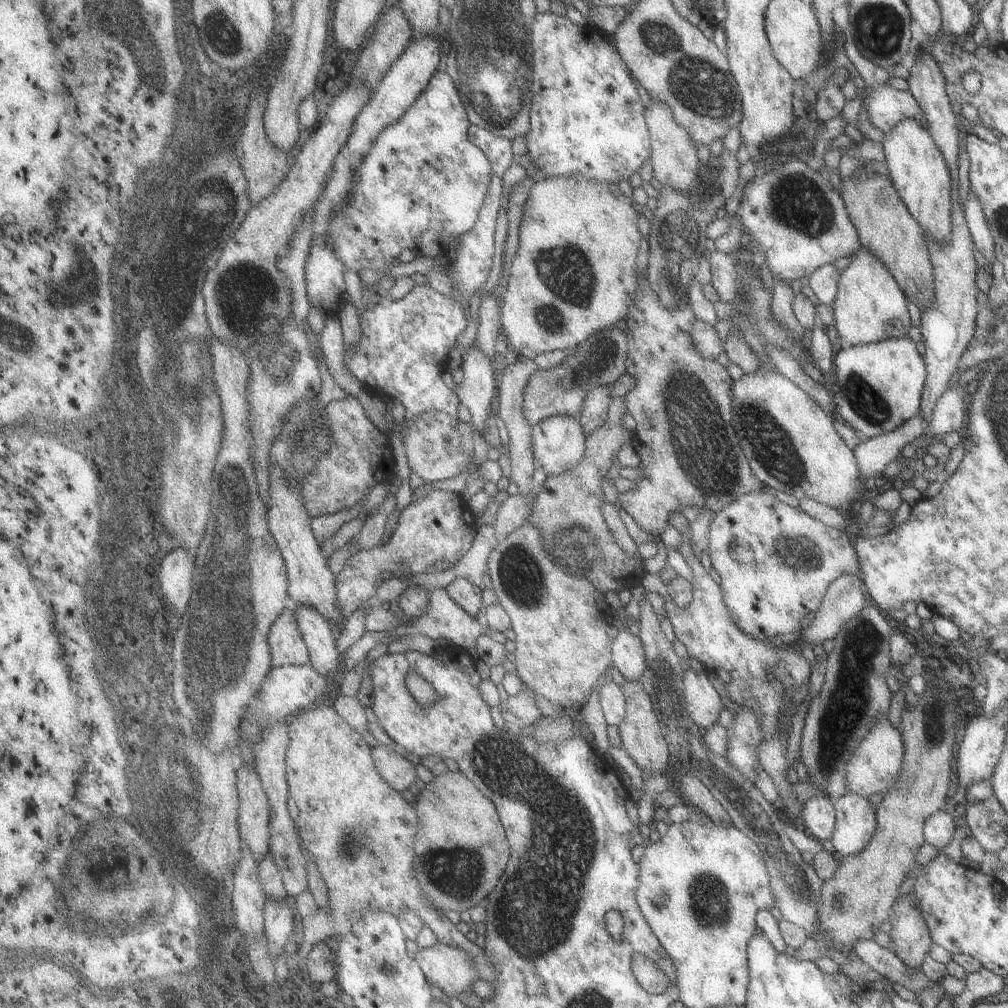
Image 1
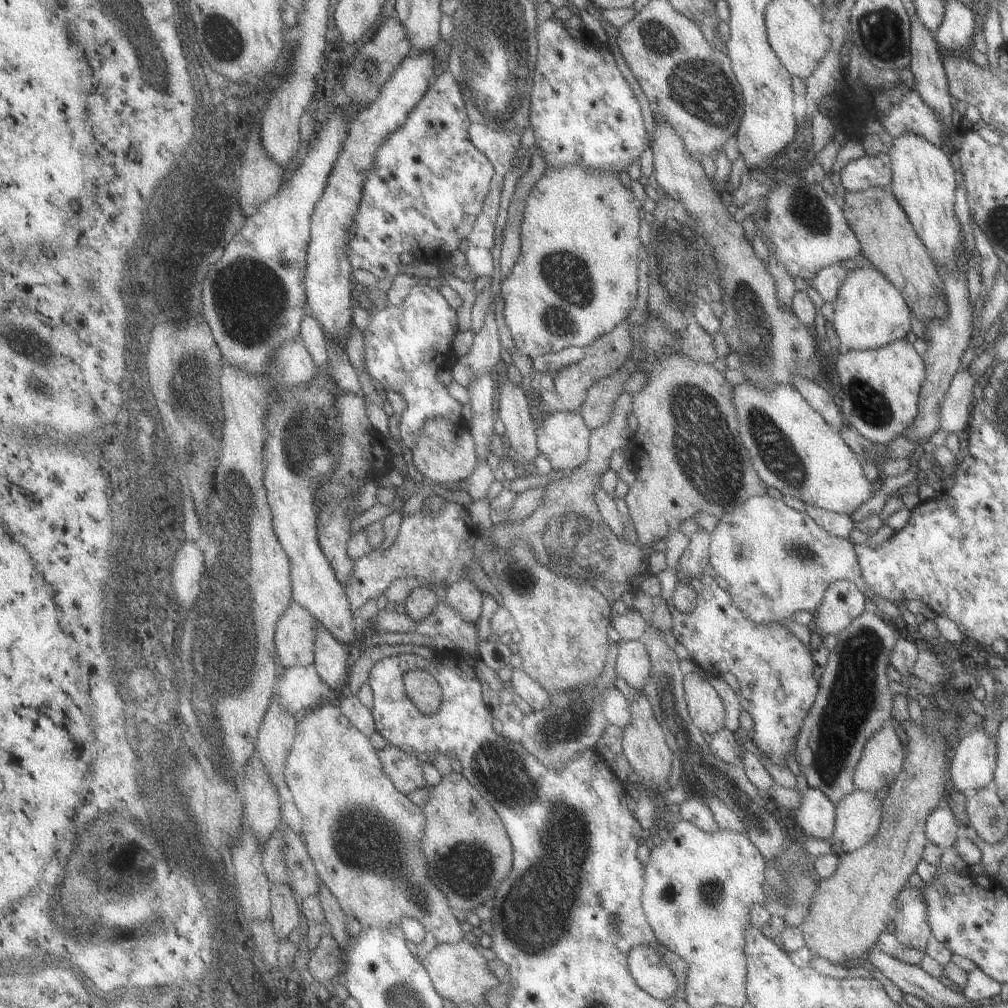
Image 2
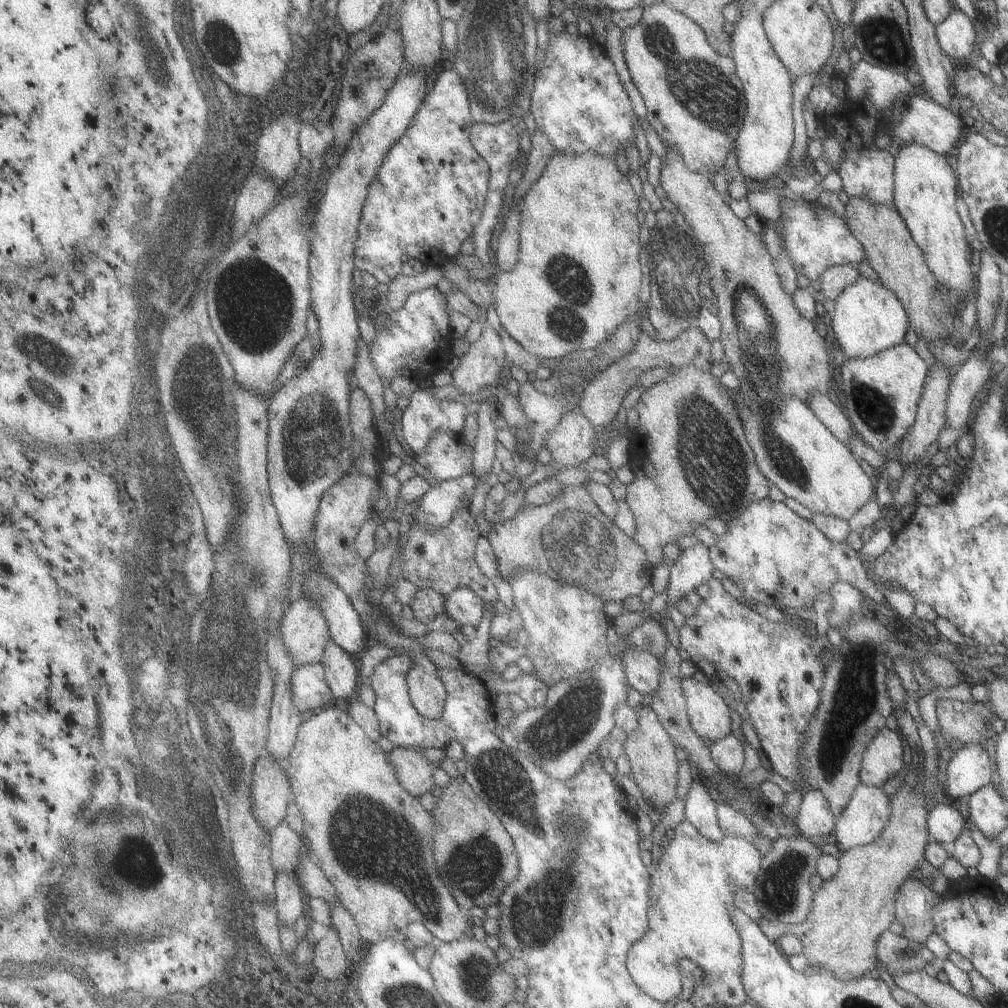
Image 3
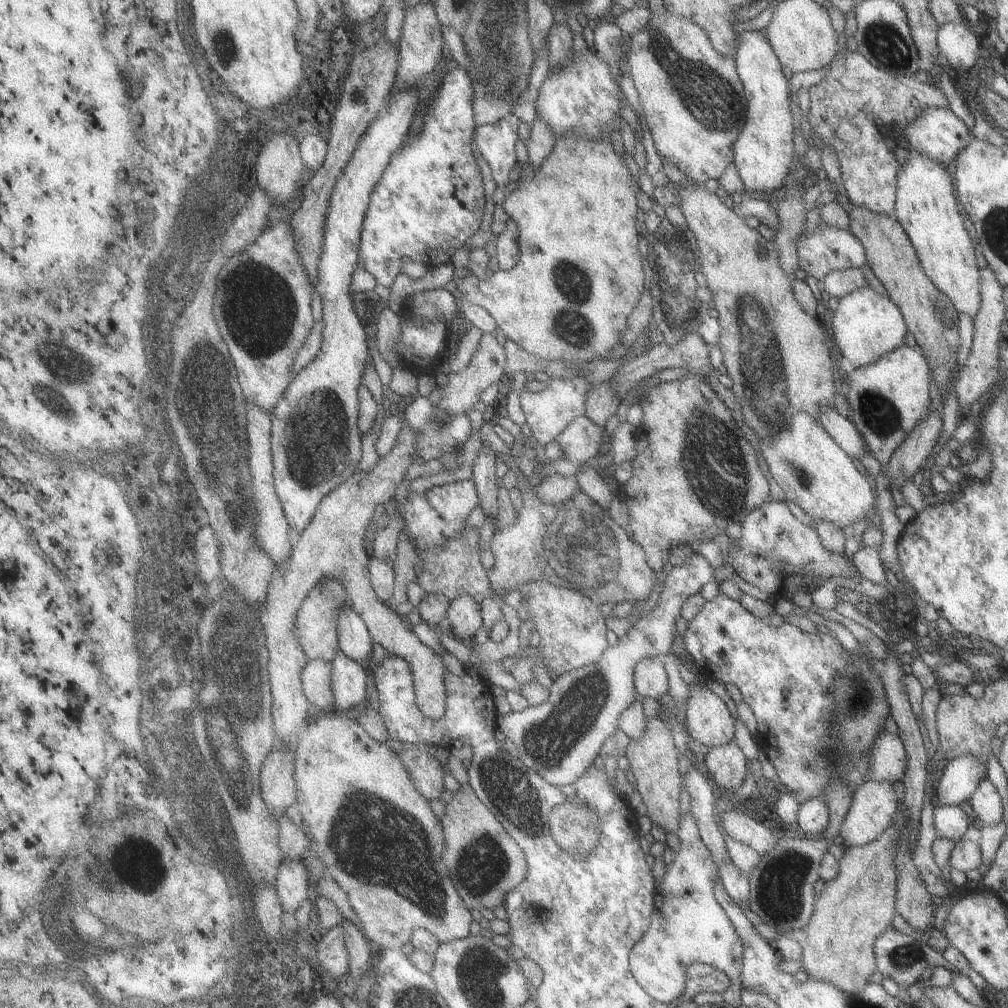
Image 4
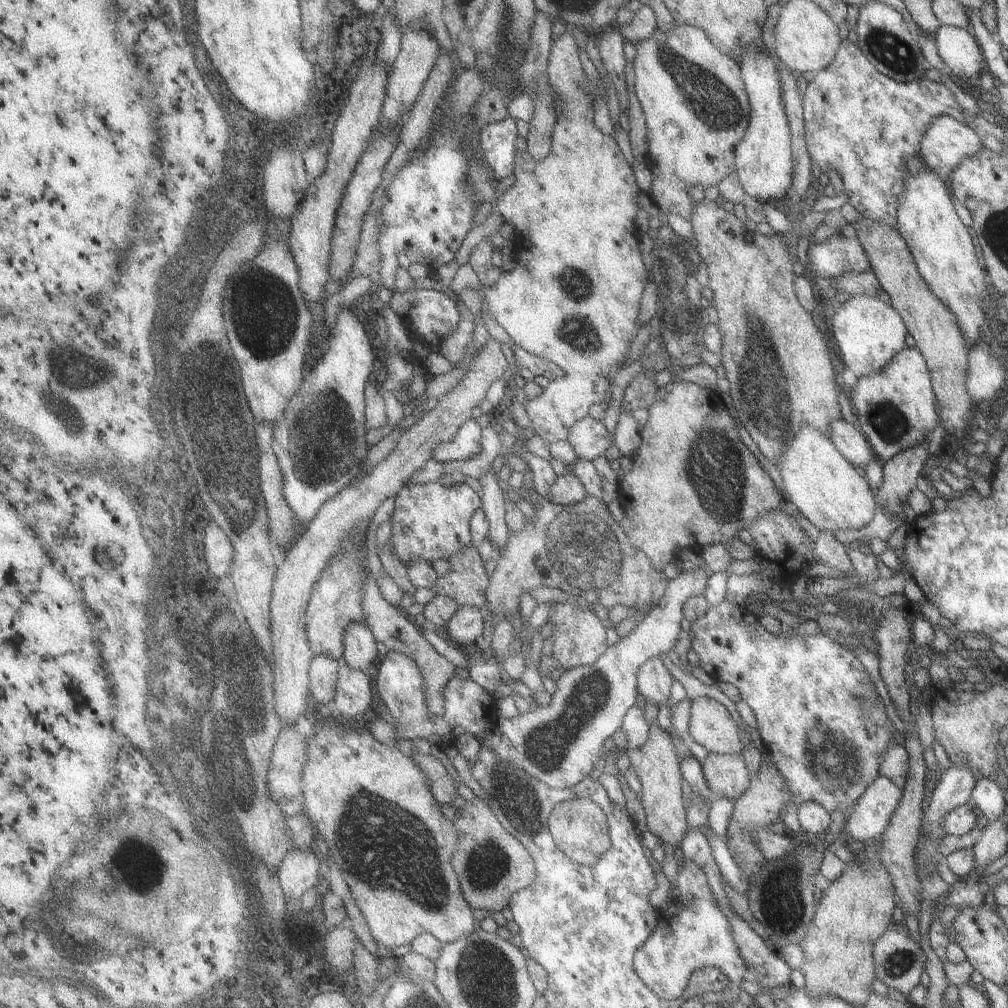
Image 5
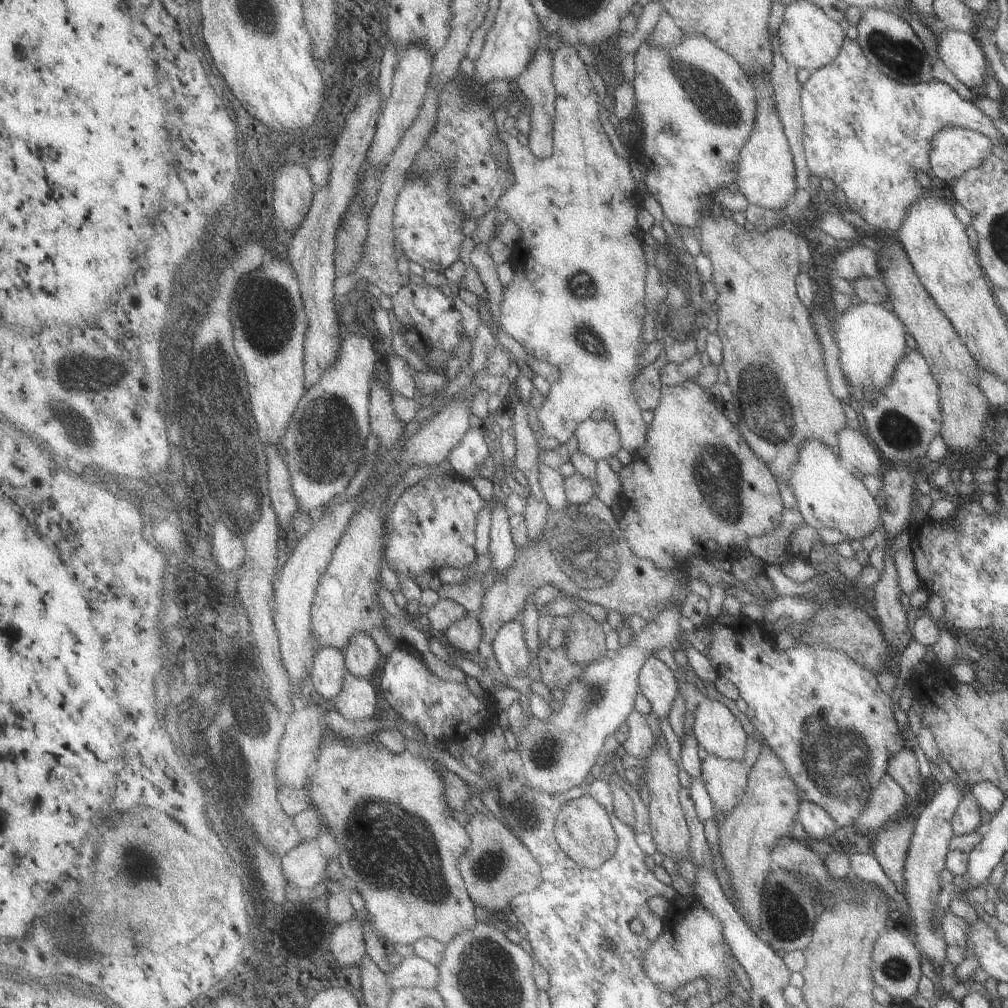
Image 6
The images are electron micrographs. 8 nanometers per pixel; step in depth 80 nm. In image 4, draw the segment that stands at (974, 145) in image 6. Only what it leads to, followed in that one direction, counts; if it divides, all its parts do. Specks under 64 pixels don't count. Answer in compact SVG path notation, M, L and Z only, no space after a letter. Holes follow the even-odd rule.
M927 107L921 115L905 125L901 136L911 144L918 153L937 161L942 167L950 169L958 152L961 152L973 138L970 130L965 128L963 122L950 111L949 108Z

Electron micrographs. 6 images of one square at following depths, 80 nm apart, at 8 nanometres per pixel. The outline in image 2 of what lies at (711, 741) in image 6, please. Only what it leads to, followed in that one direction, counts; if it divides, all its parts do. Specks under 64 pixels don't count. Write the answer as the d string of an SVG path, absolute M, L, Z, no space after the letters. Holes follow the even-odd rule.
M692 672L684 679L688 709L694 723L711 735L725 729L725 704L708 676L703 678Z

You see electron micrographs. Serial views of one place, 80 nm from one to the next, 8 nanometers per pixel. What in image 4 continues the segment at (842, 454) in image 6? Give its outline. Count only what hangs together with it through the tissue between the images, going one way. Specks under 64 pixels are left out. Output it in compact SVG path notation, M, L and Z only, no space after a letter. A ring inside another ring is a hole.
M823 407L817 420L849 458L859 460L862 457L866 451L864 442L851 419L839 415L834 408Z

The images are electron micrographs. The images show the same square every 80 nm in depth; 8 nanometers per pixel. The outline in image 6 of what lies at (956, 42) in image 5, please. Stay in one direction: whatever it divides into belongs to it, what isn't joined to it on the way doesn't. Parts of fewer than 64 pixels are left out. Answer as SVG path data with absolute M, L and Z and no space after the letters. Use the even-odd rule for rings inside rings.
M945 28L935 51L945 68L969 90L985 83L989 74L987 59L972 34Z

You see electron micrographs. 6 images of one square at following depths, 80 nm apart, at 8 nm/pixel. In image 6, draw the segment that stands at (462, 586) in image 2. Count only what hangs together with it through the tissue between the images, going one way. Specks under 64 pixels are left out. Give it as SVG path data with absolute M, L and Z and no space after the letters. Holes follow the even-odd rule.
M470 611L445 632L448 642L464 654L475 654L479 650L479 642L483 639L484 628L480 623L480 613Z

